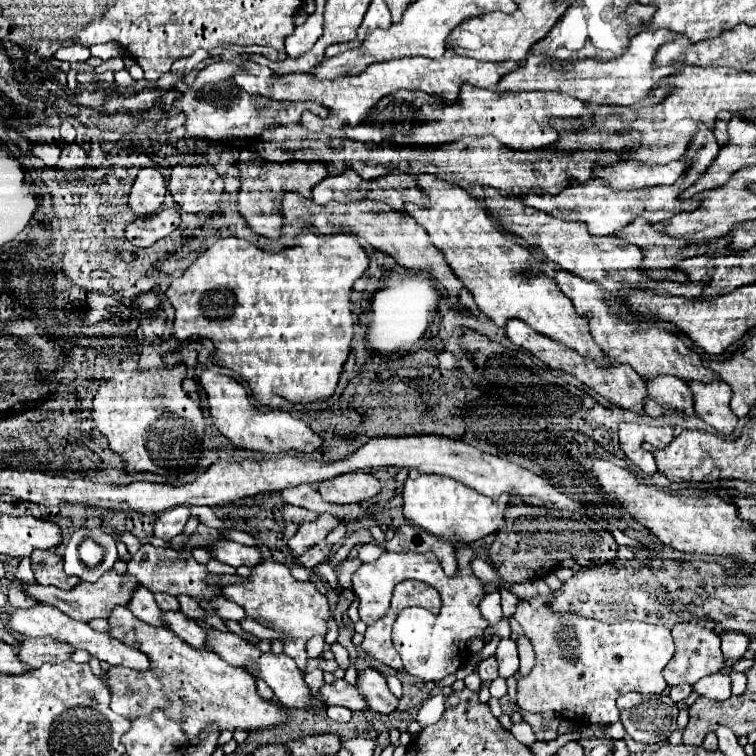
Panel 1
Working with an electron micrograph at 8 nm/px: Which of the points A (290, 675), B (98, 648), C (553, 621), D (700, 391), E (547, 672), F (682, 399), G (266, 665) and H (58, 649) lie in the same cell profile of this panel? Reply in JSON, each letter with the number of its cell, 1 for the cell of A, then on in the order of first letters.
{"A":1,"B":2,"C":3,"D":4,"E":3,"F":5,"G":1,"H":6}

